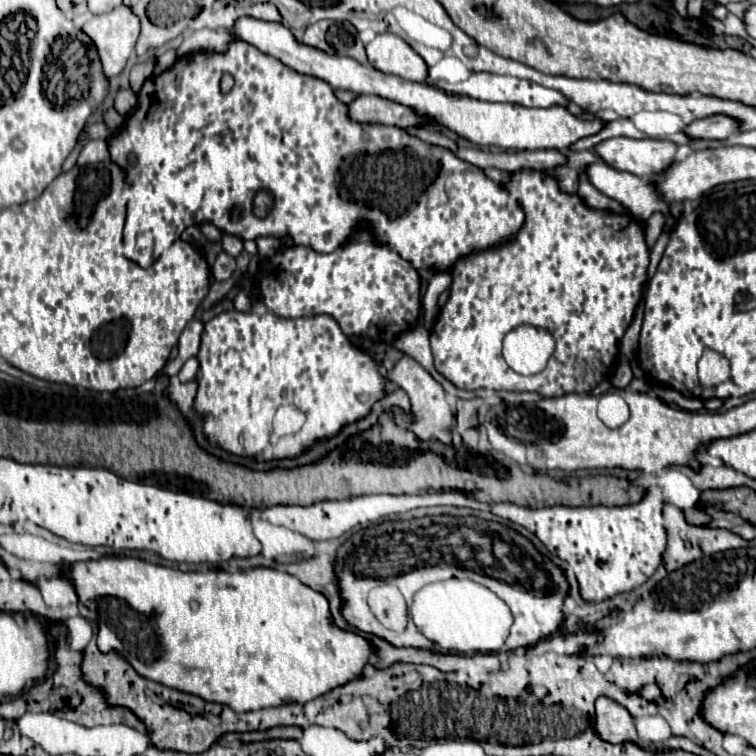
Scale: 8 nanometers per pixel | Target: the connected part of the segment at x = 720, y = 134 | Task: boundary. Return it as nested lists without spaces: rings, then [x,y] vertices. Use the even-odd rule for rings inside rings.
[[[713,114],[713,116],[691,122],[685,128],[685,132],[689,136],[699,136],[705,140],[725,140],[731,134],[739,132],[739,128],[741,128],[741,122],[737,118],[731,118],[725,114]]]

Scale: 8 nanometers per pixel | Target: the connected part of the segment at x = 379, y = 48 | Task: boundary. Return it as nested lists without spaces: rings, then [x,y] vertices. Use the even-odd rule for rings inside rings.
[[[379,34],[373,42],[365,44],[369,64],[381,72],[401,76],[403,80],[423,82],[427,76],[427,66],[413,48],[395,34]]]

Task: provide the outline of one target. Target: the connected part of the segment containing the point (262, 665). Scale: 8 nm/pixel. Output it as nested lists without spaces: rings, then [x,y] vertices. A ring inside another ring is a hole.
[[[123,556],[73,562],[69,576],[75,582],[79,600],[97,600],[97,644],[101,652],[119,650],[143,678],[159,680],[159,684],[179,688],[207,702],[225,704],[235,712],[315,700],[359,678],[375,654],[375,646],[367,638],[333,622],[329,600],[321,592],[305,586],[287,572],[271,568],[251,568],[233,574],[225,570],[181,572]],[[139,628],[149,628],[149,632],[155,628],[159,648],[163,648],[163,660],[143,664],[143,660],[135,656],[135,632],[139,632]]]

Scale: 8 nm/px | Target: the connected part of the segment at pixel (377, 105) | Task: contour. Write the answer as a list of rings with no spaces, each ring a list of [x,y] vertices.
[[[357,96],[349,104],[349,118],[359,124],[385,124],[385,126],[421,126],[425,120],[419,120],[409,108],[383,100],[379,96]]]

